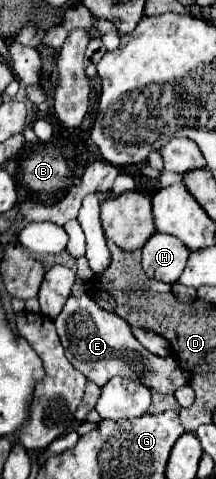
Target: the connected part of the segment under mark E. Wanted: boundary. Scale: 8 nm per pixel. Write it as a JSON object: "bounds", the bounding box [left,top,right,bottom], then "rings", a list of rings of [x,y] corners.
{"bounds":[55,294,185,394],"rings":[[[87,294],[81,296],[69,296],[65,308],[61,310],[61,314],[55,318],[55,326],[57,326],[57,334],[61,338],[61,344],[65,348],[65,356],[67,360],[87,376],[87,380],[95,382],[97,386],[105,386],[105,382],[109,382],[109,378],[113,376],[127,376],[127,378],[139,378],[147,388],[157,390],[159,394],[175,394],[177,388],[185,386],[185,372],[181,370],[179,362],[175,358],[161,358],[151,354],[147,348],[143,348],[135,336],[131,334],[131,326],[117,314],[105,312],[101,310],[91,298],[87,298]]]}

